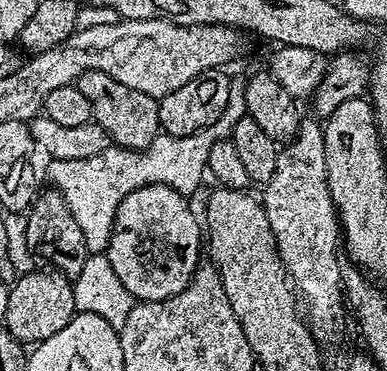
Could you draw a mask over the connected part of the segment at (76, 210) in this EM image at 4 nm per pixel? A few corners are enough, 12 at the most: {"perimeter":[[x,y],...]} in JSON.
{"perimeter":[[127,146],[50,161],[88,253],[106,249],[119,201],[156,179]]}

